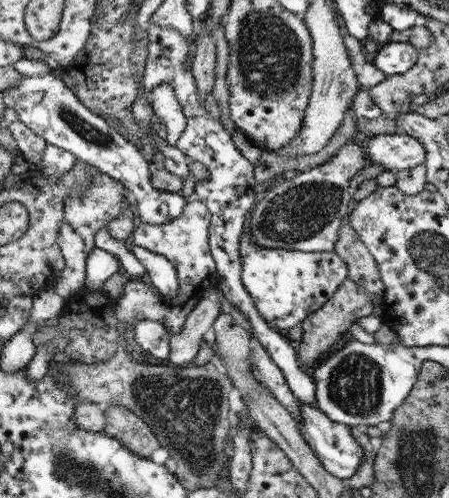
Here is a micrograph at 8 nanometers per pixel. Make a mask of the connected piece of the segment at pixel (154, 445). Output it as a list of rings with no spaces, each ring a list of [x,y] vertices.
[[[108,405],[103,408],[106,425],[101,434],[118,439],[128,450],[149,458],[161,446],[160,441],[146,422],[124,405]]]

